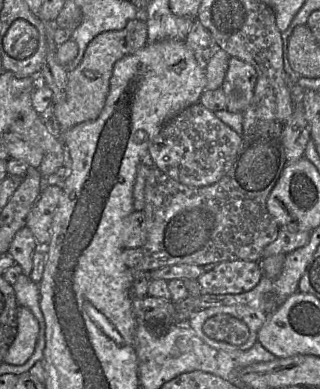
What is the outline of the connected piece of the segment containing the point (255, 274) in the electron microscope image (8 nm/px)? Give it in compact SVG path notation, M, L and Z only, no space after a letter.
M233 260L217 263L213 270L204 272L197 280L204 294L239 294L253 289L262 277L258 261Z

